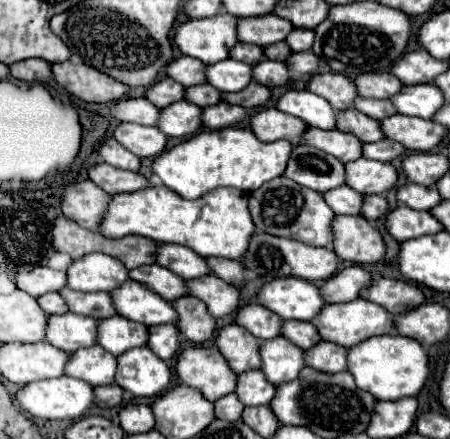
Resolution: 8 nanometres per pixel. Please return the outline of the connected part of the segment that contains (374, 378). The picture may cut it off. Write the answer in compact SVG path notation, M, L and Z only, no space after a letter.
M399 334L373 336L371 340L349 348L347 362L357 386L371 392L377 400L401 400L407 396L417 396L423 390L425 380L429 378L427 350L417 340Z

